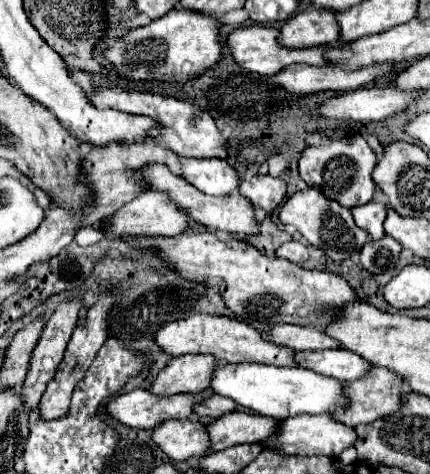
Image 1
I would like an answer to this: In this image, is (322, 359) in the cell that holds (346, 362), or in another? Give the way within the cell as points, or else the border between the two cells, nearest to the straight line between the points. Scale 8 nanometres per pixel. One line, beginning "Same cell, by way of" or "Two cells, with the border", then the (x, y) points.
Same cell, by way of (334, 361)

